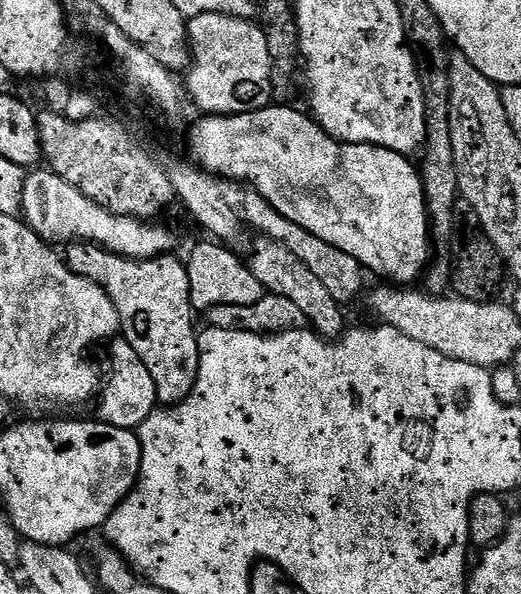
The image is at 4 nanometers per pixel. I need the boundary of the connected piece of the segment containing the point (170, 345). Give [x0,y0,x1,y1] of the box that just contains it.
[63,240,199,408]

